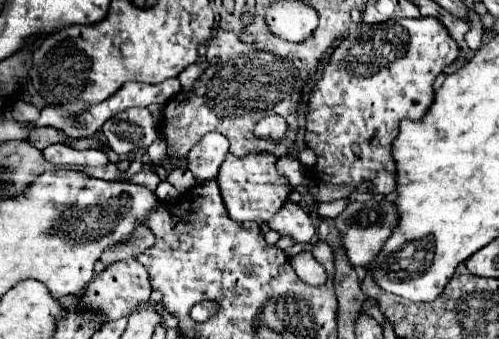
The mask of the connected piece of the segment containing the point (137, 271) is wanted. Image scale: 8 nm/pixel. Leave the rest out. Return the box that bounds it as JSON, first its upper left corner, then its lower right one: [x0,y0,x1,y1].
[80,260,152,320]

